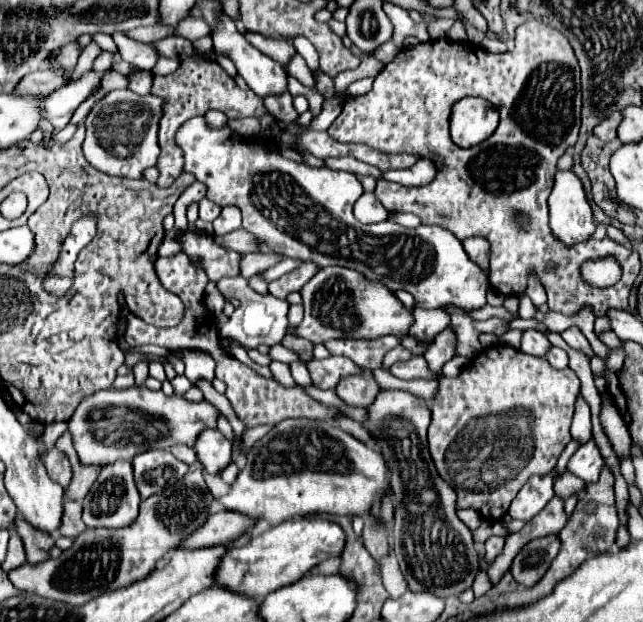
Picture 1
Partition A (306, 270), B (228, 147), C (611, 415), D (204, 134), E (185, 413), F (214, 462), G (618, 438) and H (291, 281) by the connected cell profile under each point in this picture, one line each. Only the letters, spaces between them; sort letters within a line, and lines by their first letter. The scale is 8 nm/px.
A H
B D
C G
E
F

